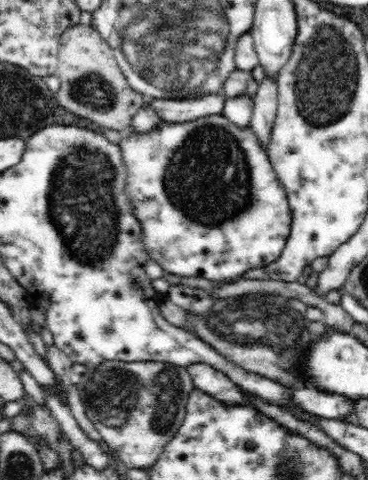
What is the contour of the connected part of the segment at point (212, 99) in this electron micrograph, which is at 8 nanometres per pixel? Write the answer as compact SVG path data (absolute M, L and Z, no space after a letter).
M221 93L206 94L190 99L158 99L145 98L144 103L150 104L160 121L182 123L194 121L209 115L220 115L227 97Z

